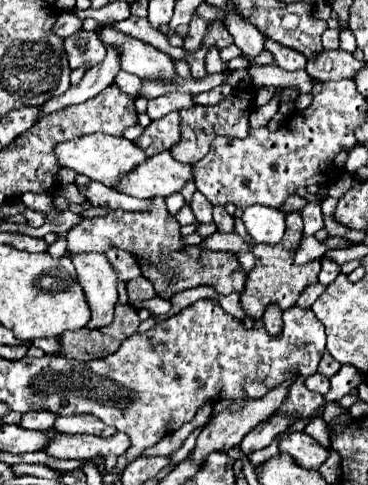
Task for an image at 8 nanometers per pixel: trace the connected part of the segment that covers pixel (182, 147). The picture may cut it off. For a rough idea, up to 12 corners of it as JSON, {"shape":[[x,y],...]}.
{"shape":[[254,86],[180,110],[170,154],[196,164],[216,136],[246,138]]}

